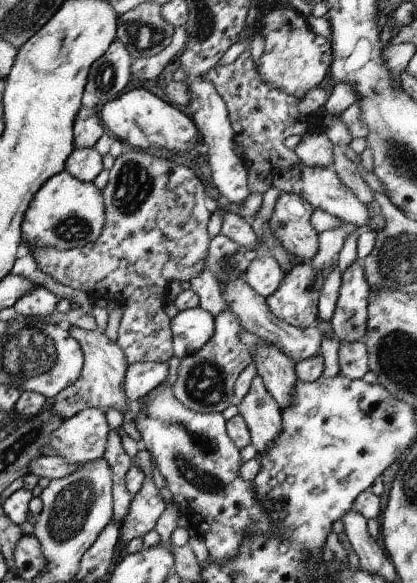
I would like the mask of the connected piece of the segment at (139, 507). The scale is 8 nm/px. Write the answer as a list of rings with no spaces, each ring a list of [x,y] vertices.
[[[145,477],[140,490],[133,499],[121,522],[119,544],[129,543],[133,538],[144,537],[154,529],[158,519],[166,510],[167,504],[152,477]]]

